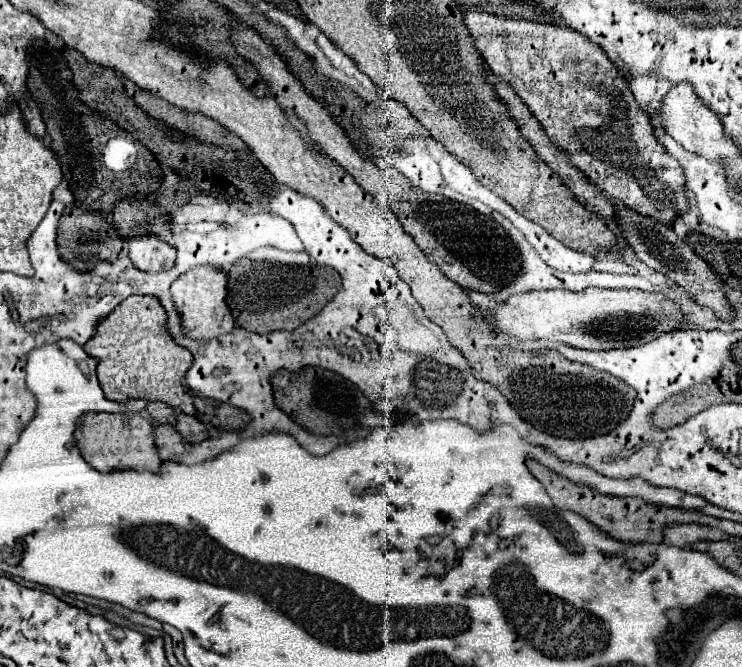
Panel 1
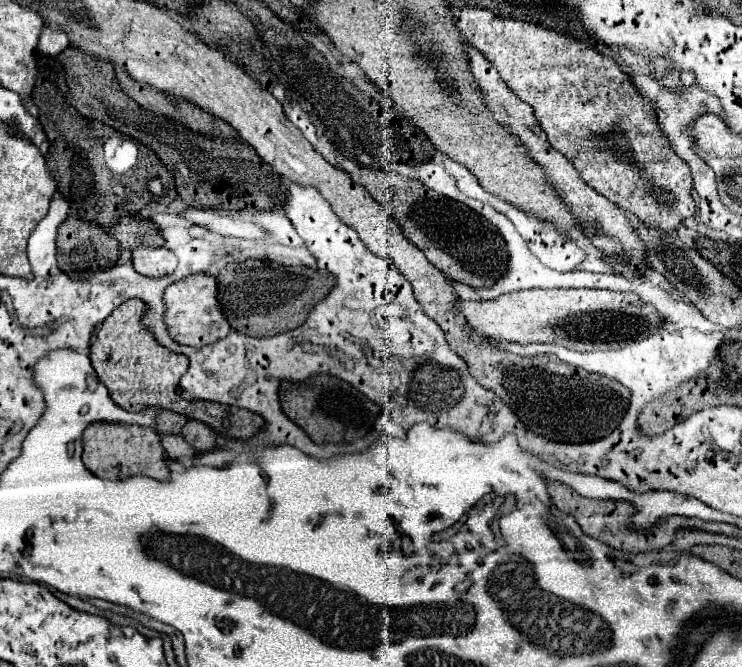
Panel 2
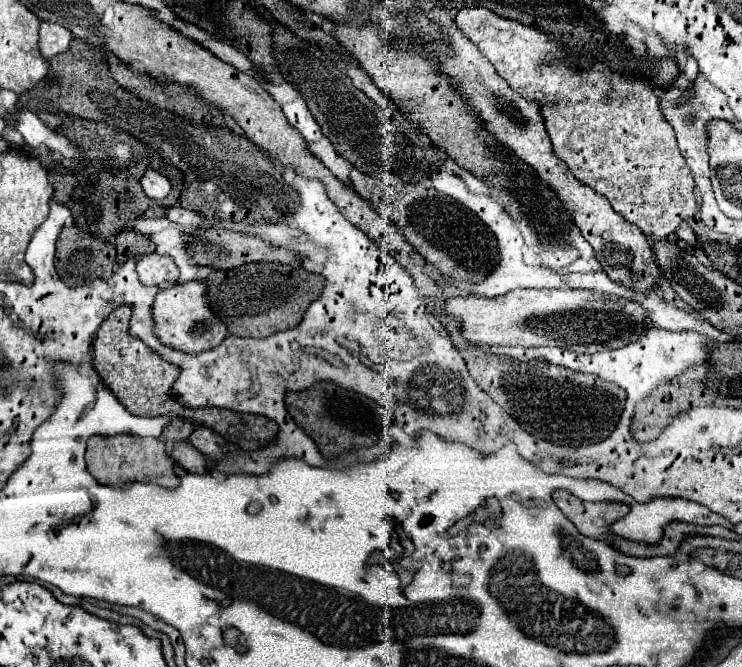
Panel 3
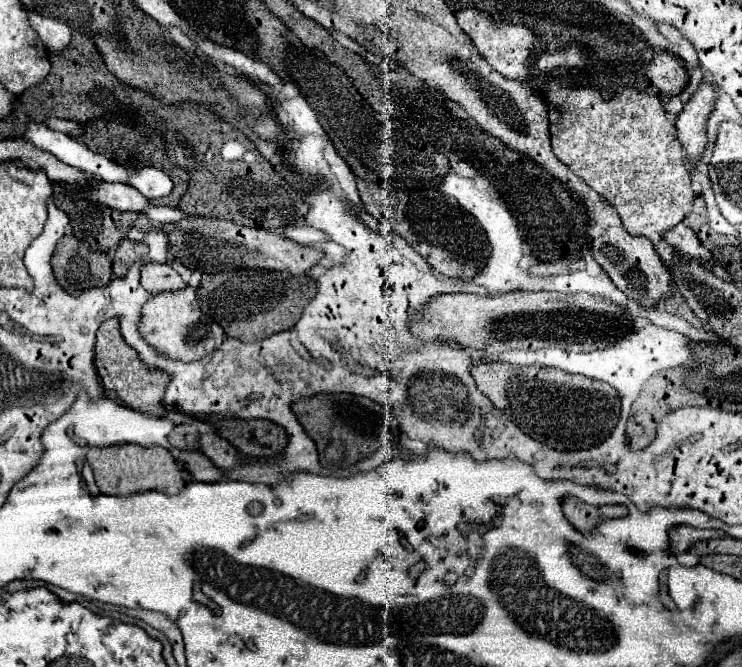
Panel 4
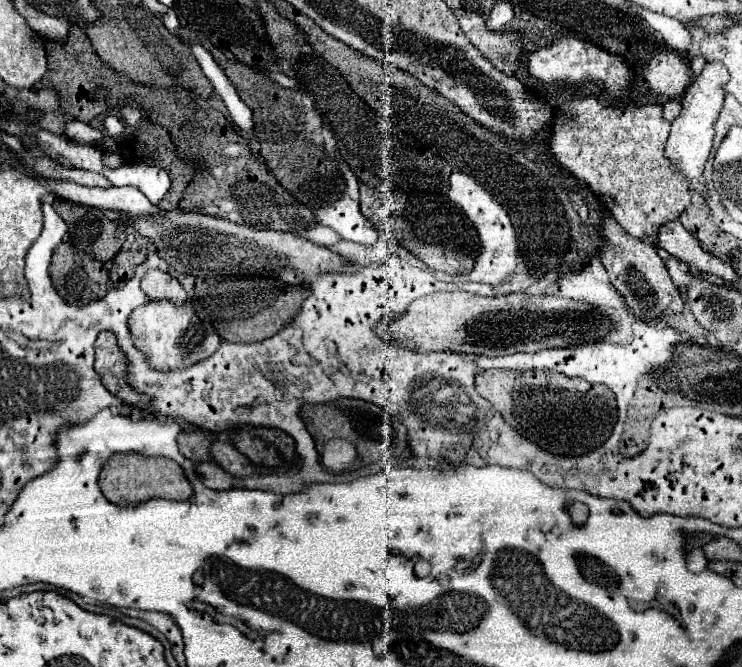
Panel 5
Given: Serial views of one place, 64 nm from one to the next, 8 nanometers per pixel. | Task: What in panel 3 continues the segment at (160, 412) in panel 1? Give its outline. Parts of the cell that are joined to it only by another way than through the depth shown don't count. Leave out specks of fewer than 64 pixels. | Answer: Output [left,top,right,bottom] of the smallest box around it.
[162,418,194,442]

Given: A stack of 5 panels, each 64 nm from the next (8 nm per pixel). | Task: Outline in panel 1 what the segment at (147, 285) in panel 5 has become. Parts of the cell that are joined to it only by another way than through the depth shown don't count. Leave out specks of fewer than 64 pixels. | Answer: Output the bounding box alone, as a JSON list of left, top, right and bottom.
[128,236,176,272]

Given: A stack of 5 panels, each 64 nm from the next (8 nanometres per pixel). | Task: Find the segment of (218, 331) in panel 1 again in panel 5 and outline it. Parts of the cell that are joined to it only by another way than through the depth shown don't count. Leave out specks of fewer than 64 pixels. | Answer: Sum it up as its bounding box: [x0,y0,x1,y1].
[128,300,220,372]

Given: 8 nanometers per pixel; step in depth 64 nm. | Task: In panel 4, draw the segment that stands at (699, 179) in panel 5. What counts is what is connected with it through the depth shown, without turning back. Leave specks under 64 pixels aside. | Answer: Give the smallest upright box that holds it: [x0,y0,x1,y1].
[674,80,718,164]

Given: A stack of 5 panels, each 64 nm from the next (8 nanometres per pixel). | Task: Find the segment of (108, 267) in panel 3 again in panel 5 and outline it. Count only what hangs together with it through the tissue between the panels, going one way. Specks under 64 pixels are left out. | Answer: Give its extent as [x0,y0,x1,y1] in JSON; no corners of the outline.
[48,242,108,306]

